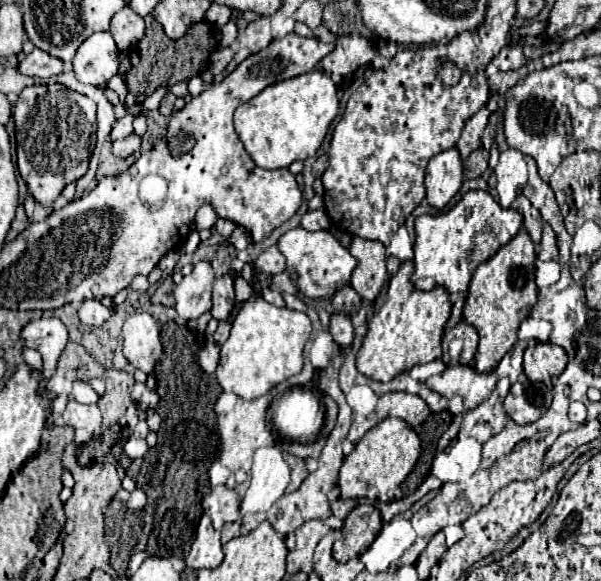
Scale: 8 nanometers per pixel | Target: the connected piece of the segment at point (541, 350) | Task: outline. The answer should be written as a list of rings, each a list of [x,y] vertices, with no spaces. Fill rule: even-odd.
[[[531,343],[525,349],[523,369],[529,381],[551,381],[567,367],[567,353],[553,343]]]

